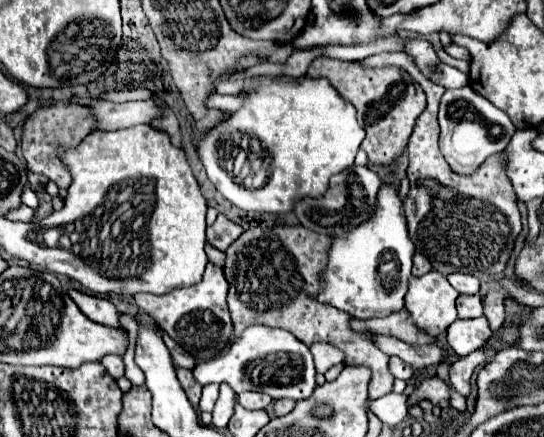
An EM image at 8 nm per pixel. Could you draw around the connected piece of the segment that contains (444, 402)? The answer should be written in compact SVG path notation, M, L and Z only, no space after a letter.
M437 376L423 380L421 386L415 388L415 392L409 396L409 406L417 404L421 398L431 400L431 402L433 402L435 406L439 406L439 408L449 406L449 392L447 392L447 386L445 386Z

